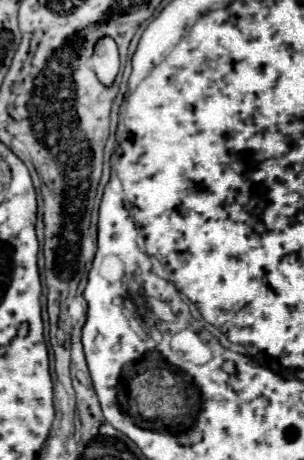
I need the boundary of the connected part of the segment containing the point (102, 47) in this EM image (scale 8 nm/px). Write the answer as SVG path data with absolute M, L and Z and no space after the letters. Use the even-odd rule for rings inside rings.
M104 35L96 45L94 45L94 73L104 85L112 85L118 69L120 69L120 59L118 59L118 47L112 37Z

